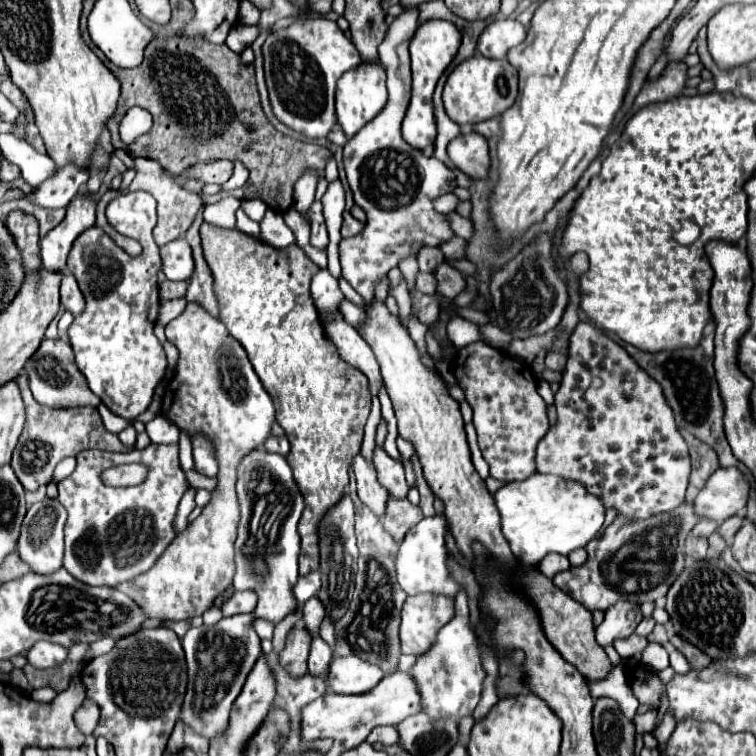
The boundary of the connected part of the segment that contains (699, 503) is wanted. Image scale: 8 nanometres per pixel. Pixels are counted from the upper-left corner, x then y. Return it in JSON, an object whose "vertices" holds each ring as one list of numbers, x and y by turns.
{"vertices":[[718,468,694,500,694,512,698,518,724,522,744,510,748,500,748,482,736,468]]}

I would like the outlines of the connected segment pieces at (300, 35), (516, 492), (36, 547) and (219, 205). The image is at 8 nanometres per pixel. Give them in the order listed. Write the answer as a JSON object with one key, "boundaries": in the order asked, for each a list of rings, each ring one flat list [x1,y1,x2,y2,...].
{"boundaries":[[[304,20,272,32,264,46,264,68,270,102,276,118,288,128,308,136,324,138,334,126,334,90,338,78,360,66,354,44,332,20]],[[532,474,522,482,508,482,494,494,502,516,502,534,512,554,526,566,536,566,546,554,570,552,584,548,604,522,604,506,598,498,586,494,576,482,566,482,550,474]],[[44,498,42,502,36,502,30,506,30,510,22,522,22,532,18,538,18,554,26,564,30,564,32,572,52,574,54,570,58,570,62,566,64,522,66,522,66,510,56,498]],[[224,198,204,208,204,220,214,226,222,226,226,230,236,230,236,210,238,208,240,208,240,200]]]}

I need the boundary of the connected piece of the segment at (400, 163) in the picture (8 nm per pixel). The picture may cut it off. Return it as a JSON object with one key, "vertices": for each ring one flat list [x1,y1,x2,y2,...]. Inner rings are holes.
{"vertices":[[406,8,404,14,390,24,386,42,378,46,380,62,388,76,388,104,382,114,364,126,344,146,344,168,348,176,354,202,364,208,368,222,356,238,340,242,342,276,352,288,370,302,374,298,374,284,390,268,398,266,398,260,406,254,416,254,422,246,438,246,454,236,446,216,432,210,432,198,450,192,456,186,454,172,438,162,434,156,426,158,420,150,414,150,404,142,400,124,410,102,410,56,408,44,418,28,418,8]]}

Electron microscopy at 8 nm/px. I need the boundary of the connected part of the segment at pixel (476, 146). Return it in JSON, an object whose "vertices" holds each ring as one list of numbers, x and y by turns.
{"vertices":[[470,132,460,134,450,142,448,156,452,164,462,170,470,178,486,178,490,168,490,156,488,156,488,142,482,134]]}

